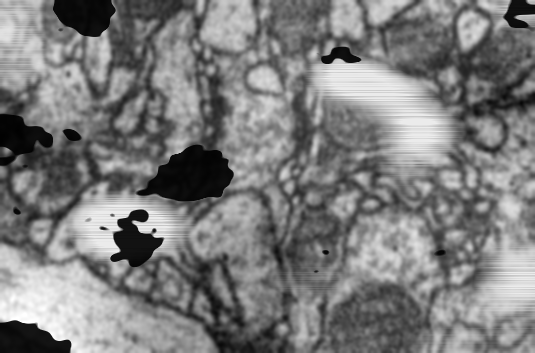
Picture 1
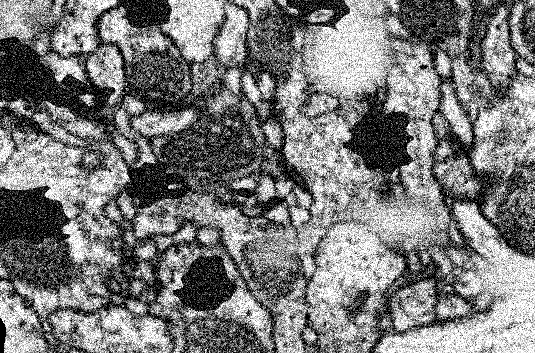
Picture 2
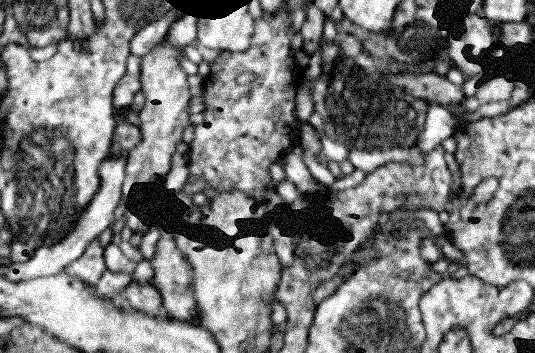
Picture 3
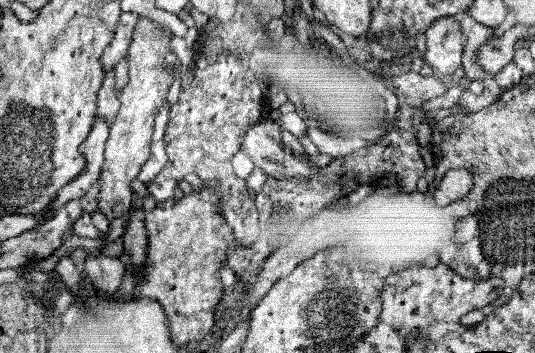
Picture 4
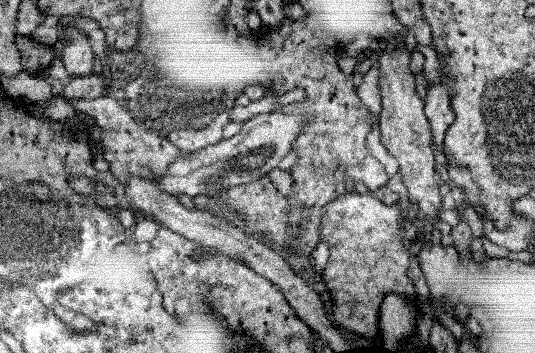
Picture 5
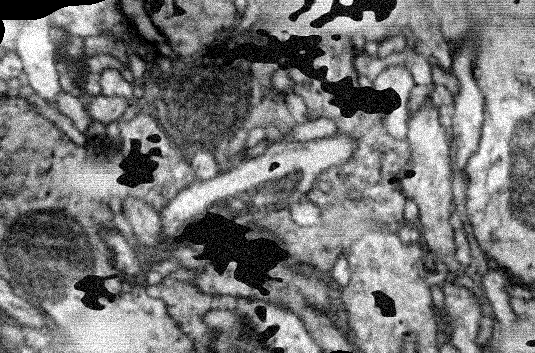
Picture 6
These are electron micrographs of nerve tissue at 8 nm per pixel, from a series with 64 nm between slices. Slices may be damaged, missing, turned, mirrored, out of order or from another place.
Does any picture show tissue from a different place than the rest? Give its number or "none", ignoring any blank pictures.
none

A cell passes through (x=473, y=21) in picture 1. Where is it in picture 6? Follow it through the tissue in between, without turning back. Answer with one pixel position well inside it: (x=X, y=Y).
(x=113, y=84)

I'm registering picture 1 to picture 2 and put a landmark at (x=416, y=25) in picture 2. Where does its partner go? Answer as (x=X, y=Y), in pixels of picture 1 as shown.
(x=164, y=10)

